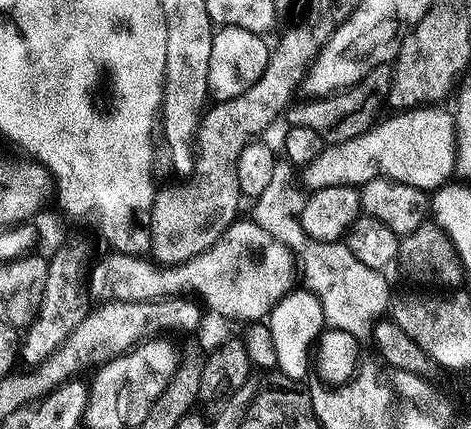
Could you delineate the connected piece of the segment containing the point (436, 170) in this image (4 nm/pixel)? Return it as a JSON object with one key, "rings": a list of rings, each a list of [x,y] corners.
{"rings":[[[423,105],[421,107],[412,107],[409,109],[399,110],[394,113],[391,119],[386,119],[387,117],[382,117],[375,122],[373,127],[367,129],[364,133],[360,133],[356,137],[352,137],[348,141],[340,141],[339,143],[331,143],[329,145],[323,146],[321,153],[319,153],[316,158],[310,163],[305,164],[301,168],[302,175],[306,178],[307,188],[317,189],[320,187],[357,187],[361,188],[362,184],[372,181],[373,179],[387,178],[395,179],[401,183],[407,183],[408,185],[416,185],[421,191],[427,193],[433,192],[435,189],[451,182],[452,176],[455,174],[454,169],[454,116],[448,110],[441,111],[443,108],[438,105]]]}

